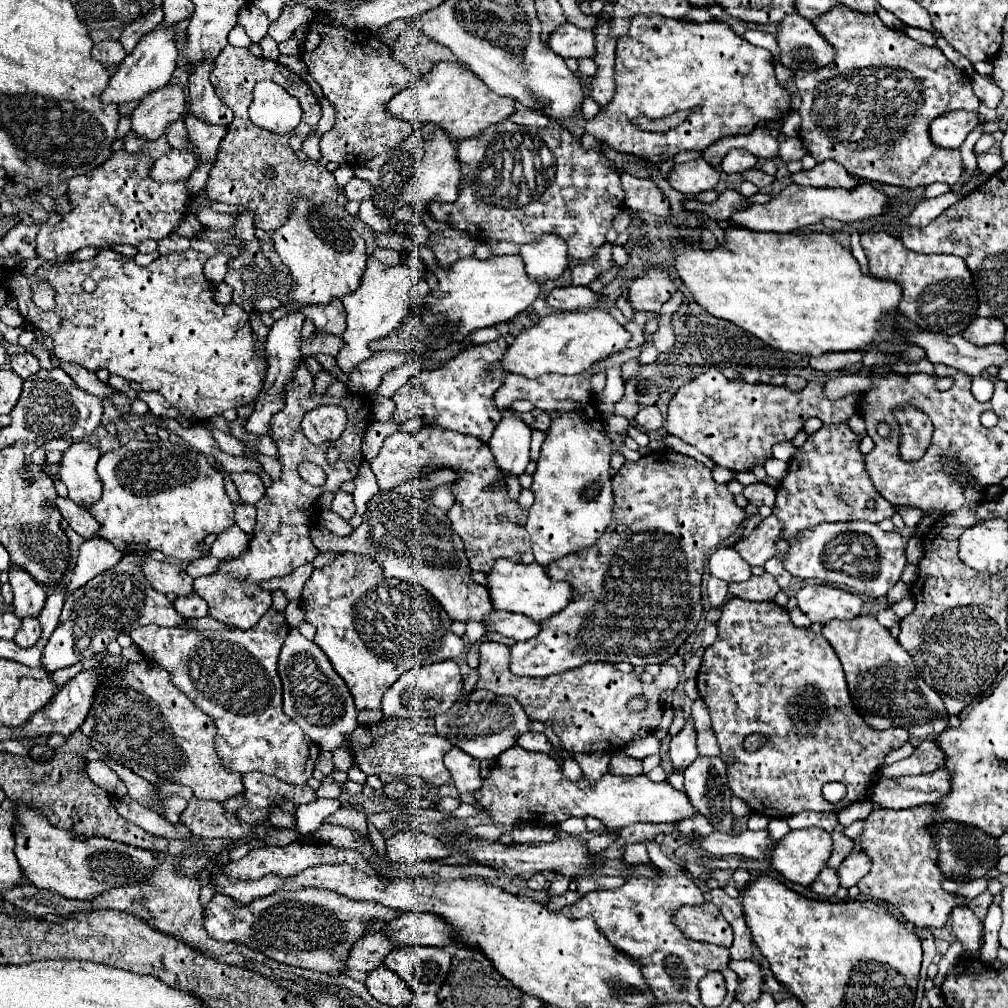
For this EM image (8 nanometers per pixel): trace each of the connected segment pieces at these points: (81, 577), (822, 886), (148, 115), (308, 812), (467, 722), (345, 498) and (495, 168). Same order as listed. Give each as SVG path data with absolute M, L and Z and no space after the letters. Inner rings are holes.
M102 538L86 540L80 546L80 556L74 568L74 576L66 588L80 588L84 582L112 568L120 558L122 558L122 552L116 550L112 544L108 544L108 540L102 540Z
M824 868L820 872L820 876L812 882L810 886L814 892L822 894L822 896L834 896L836 890L840 888L840 882L838 882L838 876L836 876L836 870L834 868Z
M166 84L164 88L158 88L140 100L132 112L132 130L146 140L156 140L184 114L188 114L184 90L176 84Z
M318 798L312 804L304 804L296 810L296 830L302 838L308 838L330 814L334 814L340 808L338 800L330 798Z
M474 690L460 698L446 714L436 716L436 730L448 738L452 746L458 746L468 756L484 760L496 758L504 750L512 748L522 732L528 732L528 716L512 696L496 696L488 690Z
M336 492L336 498L334 498L334 502L332 502L332 512L336 512L336 514L340 514L342 518L346 518L346 520L350 520L352 516L354 516L354 510L356 510L356 506L354 506L354 500L352 500L352 494L346 494L346 492Z
M504 120L500 124L492 124L488 126L484 132L480 132L480 136L476 136L476 140L466 140L464 146L460 148L460 162L462 162L462 180L464 180L464 188L460 188L460 194L458 194L458 200L452 202L452 204L440 204L440 202L432 202L430 204L430 216L438 222L448 222L452 228L458 228L458 230L464 230L468 234L472 234L474 238L478 240L508 240L508 242L516 242L516 244L526 244L526 242L532 242L536 240L538 236L542 236L544 232L552 232L552 234L560 234L562 238L566 238L568 242L568 252L570 252L570 258L590 258L596 248L600 248L606 238L606 230L612 226L612 220L614 216L622 210L622 204L624 204L624 192L622 192L622 186L620 186L620 174L614 172L612 168L608 168L608 160L604 160L604 154L600 156L600 152L594 152L594 150L584 150L580 146L580 140L576 136L572 136L562 124L558 122L550 122L546 128L524 128L524 126L518 126L510 120ZM522 162L538 162L538 180L536 184L528 184L524 178L524 166Z

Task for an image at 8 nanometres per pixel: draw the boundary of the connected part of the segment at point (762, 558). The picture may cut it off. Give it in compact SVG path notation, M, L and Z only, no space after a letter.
M768 516L750 532L750 536L744 536L740 542L736 542L734 548L750 566L764 566L768 558L778 556L774 542L782 538L780 526L782 524L776 520L776 516Z

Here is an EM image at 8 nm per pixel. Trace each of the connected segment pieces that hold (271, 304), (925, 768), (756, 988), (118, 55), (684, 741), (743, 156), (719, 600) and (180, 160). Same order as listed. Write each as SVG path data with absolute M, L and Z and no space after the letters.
M260 296L260 298L254 300L254 308L258 312L272 312L272 310L280 308L280 300L276 300L272 296Z
M924 740L916 746L916 750L912 752L912 756L888 764L882 770L884 778L900 778L900 776L918 776L918 774L926 774L926 772L934 772L940 766L944 766L944 752L940 752L940 748L932 742L932 740Z
M732 960L730 968L740 976L740 986L736 992L736 1000L742 1004L752 1004L760 998L762 984L764 984L764 974L760 970L760 964L754 960Z
M106 40L106 42L100 42L94 46L92 56L98 62L102 62L104 66L112 66L112 64L122 62L126 58L126 52L124 52L124 48L120 48L120 40Z
M686 718L684 728L670 740L670 760L674 768L686 768L696 756L696 730L692 728L692 718Z
M732 150L724 156L722 160L722 172L726 174L734 174L734 172L746 172L750 168L754 168L754 164L758 162L758 158L750 152L744 152L744 150Z
M710 578L706 588L708 588L710 604L712 604L714 608L720 608L720 606L726 602L726 596L728 596L728 584L724 584L724 580L716 580L716 578Z
M172 148L168 154L160 156L154 162L152 178L158 182L172 182L172 180L184 180L192 174L192 170L198 166L198 160L188 150L176 150Z

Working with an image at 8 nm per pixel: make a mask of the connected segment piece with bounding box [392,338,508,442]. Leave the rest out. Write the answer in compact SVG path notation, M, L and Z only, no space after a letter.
M504 338L478 344L458 354L442 368L424 370L408 378L408 382L402 388L398 388L392 396L396 404L392 420L406 422L410 418L424 418L424 422L430 426L458 430L462 434L472 434L478 440L488 442L496 424L502 418L502 412L496 408L496 404L492 404L492 400L496 390L504 382L504 376L508 374L498 362L504 356L506 348L508 344Z

